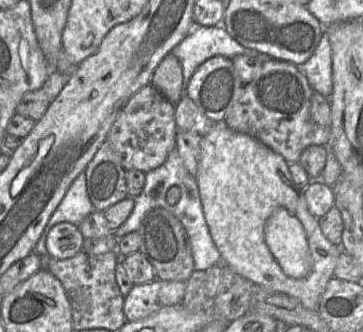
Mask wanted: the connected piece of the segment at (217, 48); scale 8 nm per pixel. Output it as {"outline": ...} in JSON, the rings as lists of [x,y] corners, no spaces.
{"outline":[[[196,25],[171,51],[182,66],[183,95],[196,69],[214,56],[233,58],[245,54],[257,60],[271,59],[269,55],[248,49],[234,40],[224,27]]]}

